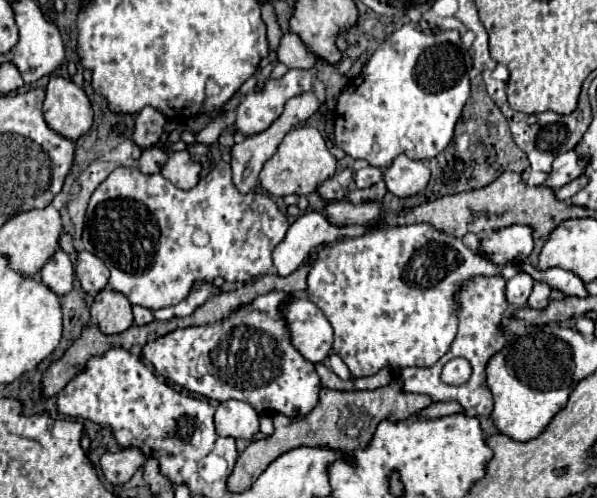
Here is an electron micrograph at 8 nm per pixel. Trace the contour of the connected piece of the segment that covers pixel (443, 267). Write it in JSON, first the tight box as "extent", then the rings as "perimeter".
{"extent":[308,224,520,378],"perimeter":[[[408,224],[408,226],[394,226],[394,228],[384,228],[384,230],[374,230],[374,232],[366,232],[364,236],[360,238],[344,238],[340,242],[332,242],[332,244],[324,244],[320,248],[316,248],[310,258],[312,262],[312,270],[308,272],[308,298],[324,312],[324,316],[328,318],[328,322],[332,324],[334,328],[334,354],[338,354],[346,366],[350,368],[352,376],[354,378],[360,378],[360,376],[372,376],[376,374],[378,370],[382,368],[402,368],[402,366],[432,366],[436,364],[448,350],[450,350],[450,344],[456,336],[456,328],[458,328],[458,318],[456,318],[456,302],[454,302],[454,292],[458,290],[458,284],[472,278],[472,276],[494,276],[494,274],[502,274],[504,278],[514,278],[520,268],[518,266],[512,266],[512,264],[506,264],[506,266],[494,266],[492,262],[480,258],[474,250],[470,250],[460,238],[456,236],[450,236],[450,234],[444,234],[444,232],[438,232],[432,224]]]}

